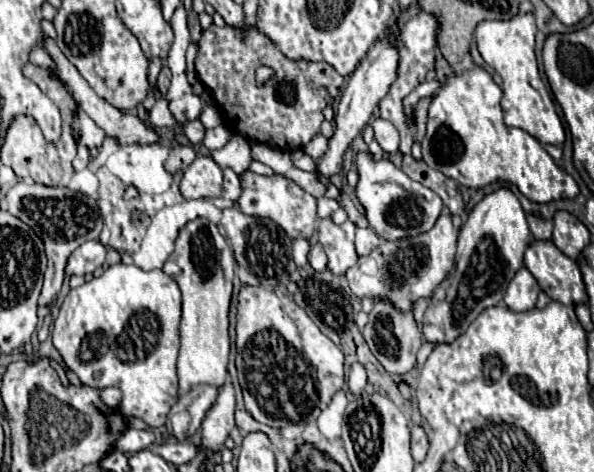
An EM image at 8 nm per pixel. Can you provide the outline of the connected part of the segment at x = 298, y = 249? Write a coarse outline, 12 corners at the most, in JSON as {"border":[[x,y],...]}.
{"border":[[307,239],[293,241],[293,261],[305,265],[309,253]]}

